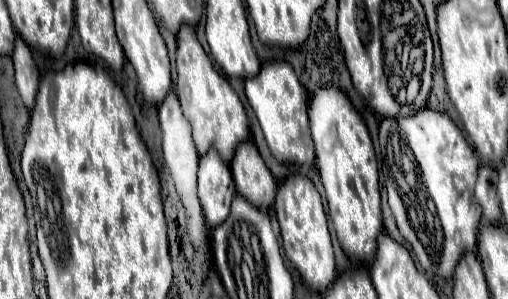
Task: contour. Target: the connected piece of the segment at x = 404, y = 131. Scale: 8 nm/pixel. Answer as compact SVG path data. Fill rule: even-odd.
M422 108L420 112L406 116L404 120L396 120L396 122L400 126L402 138L410 146L414 160L420 166L420 172L422 172L420 178L422 178L430 198L436 204L436 212L438 212L442 232L444 232L440 262L434 264L432 260L428 260L430 256L428 256L426 248L422 246L422 242L418 240L416 234L410 234L410 232L400 232L400 234L408 240L408 244L412 246L412 250L416 252L416 256L424 268L430 268L434 274L448 280L448 278L452 278L452 272L454 272L460 256L464 252L472 252L476 248L476 234L478 234L476 230L480 224L480 206L476 204L476 200L472 196L472 184L476 182L478 160L474 156L474 150L470 148L470 144L462 136L460 128L446 114L440 114L440 112L430 110L430 108ZM454 178L462 178L466 190L458 190L454 184Z

